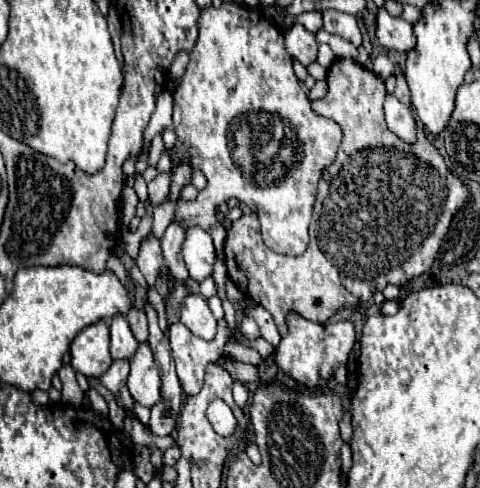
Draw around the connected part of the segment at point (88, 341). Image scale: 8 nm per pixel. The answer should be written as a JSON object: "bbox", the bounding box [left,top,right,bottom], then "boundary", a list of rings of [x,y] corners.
{"bbox":[71,321,111,377],"boundary":[[[97,321],[85,327],[71,343],[71,365],[85,377],[99,377],[111,367],[109,325]]]}

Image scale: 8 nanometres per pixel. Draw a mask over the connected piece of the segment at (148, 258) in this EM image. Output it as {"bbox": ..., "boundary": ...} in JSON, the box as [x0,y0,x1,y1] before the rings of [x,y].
{"bbox":[137,241,163,289],"boundary":[[[147,241],[147,243],[141,243],[141,253],[137,257],[137,267],[141,269],[147,285],[151,289],[155,289],[155,281],[157,281],[157,273],[163,265],[163,257],[161,257],[161,251],[159,251],[159,243],[157,241]]]}

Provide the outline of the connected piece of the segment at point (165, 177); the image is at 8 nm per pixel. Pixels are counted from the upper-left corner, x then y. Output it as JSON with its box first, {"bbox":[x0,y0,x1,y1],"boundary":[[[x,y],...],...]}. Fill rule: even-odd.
{"bbox":[147,173,169,205],"boundary":[[[169,173],[157,175],[151,183],[147,184],[148,196],[151,199],[151,205],[159,205],[167,201],[167,187],[169,187]]]}

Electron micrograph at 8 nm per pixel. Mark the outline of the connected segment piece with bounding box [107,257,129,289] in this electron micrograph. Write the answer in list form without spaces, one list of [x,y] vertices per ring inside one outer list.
[[[111,257],[111,259],[107,261],[107,271],[115,273],[115,275],[117,275],[117,279],[125,285],[125,289],[129,289],[129,279],[127,279],[127,273],[125,273],[125,269],[123,269],[123,265],[121,265],[121,261],[119,261],[117,257]]]

